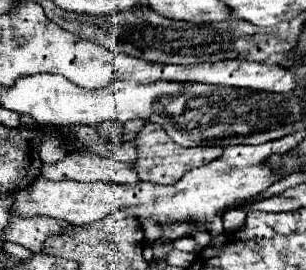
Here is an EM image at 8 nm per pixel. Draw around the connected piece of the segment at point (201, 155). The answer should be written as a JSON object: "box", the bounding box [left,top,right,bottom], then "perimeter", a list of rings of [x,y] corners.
{"box":[134,123,222,185],"perimeter":[[[146,123],[146,127],[140,131],[134,143],[138,147],[138,161],[134,163],[138,177],[142,181],[156,185],[174,185],[176,181],[180,181],[180,177],[184,177],[186,171],[206,165],[222,155],[222,147],[192,147],[192,149],[180,147],[166,135],[166,131],[160,125],[154,123]]]}

